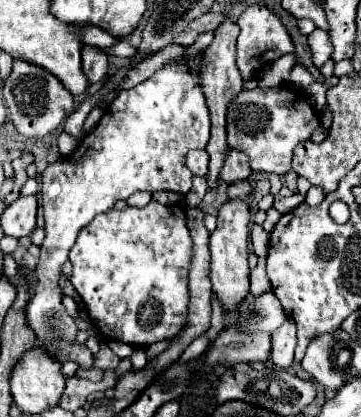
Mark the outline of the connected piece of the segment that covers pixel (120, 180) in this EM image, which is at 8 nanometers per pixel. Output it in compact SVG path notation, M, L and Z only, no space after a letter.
M203 32L195 38L193 44L185 46L185 58L177 62L169 62L161 66L151 78L141 82L139 86L131 90L123 90L115 96L115 100L105 108L99 124L83 138L83 144L69 154L63 156L55 164L49 164L41 174L41 194L43 194L43 212L45 212L45 242L41 246L41 260L35 270L37 284L33 288L29 306L27 306L27 318L29 326L33 326L37 334L37 344L49 350L57 360L65 362L69 358L75 358L81 368L89 368L93 362L93 354L87 346L79 346L75 342L77 326L75 320L67 316L63 304L61 304L61 290L57 286L61 264L69 260L69 250L77 240L77 234L81 228L85 228L97 214L103 214L115 206L117 200L127 200L133 192L145 190L145 192L157 192L157 190L171 190L177 194L187 194L191 188L189 168L185 166L185 154L191 148L205 148L209 140L209 108L205 102L205 94L201 90L201 78L189 70L189 58L205 52L205 48L213 42L213 32Z

